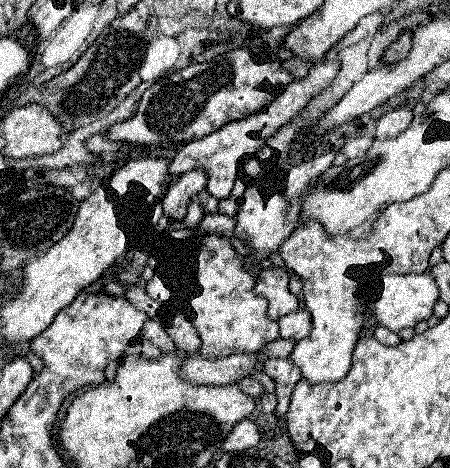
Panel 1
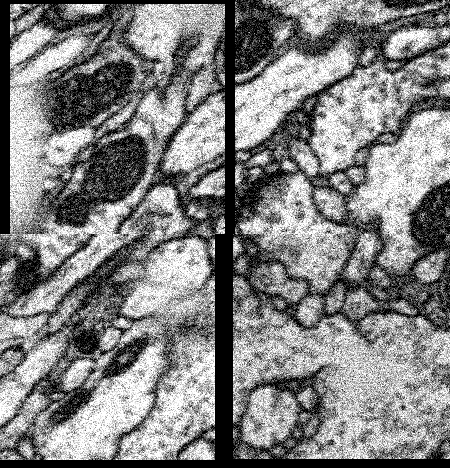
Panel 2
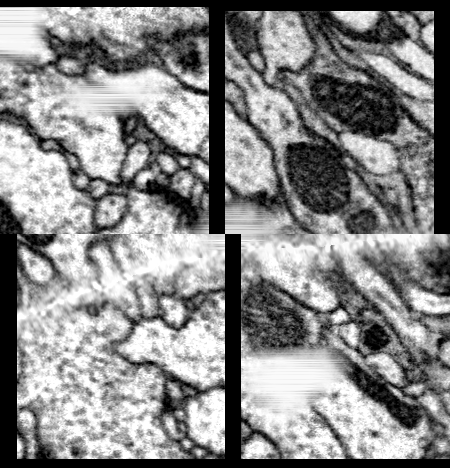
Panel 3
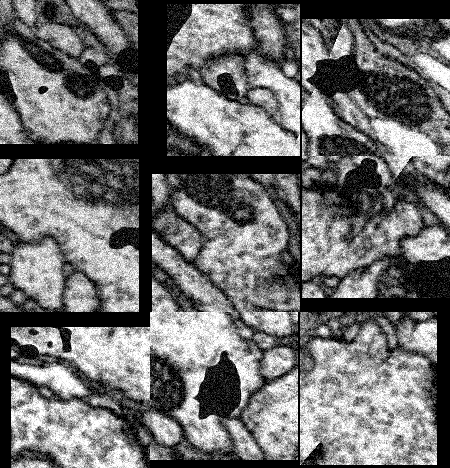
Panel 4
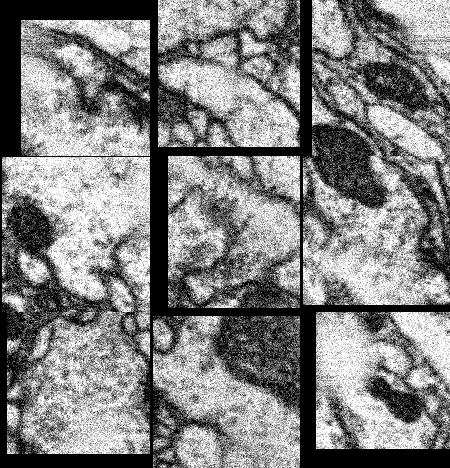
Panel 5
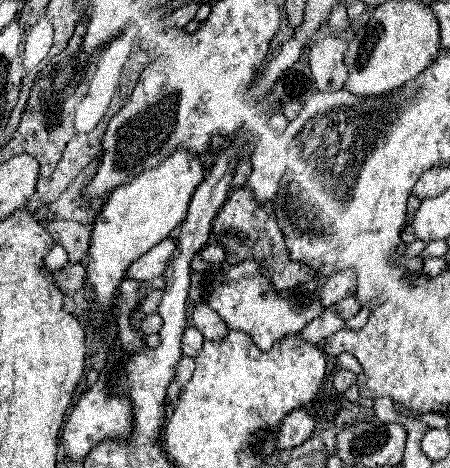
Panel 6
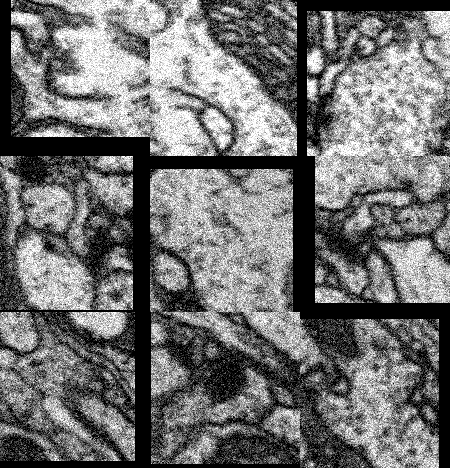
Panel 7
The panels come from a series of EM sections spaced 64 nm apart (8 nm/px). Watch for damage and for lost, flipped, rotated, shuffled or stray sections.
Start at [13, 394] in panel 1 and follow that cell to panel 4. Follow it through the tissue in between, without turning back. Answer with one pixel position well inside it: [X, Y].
[57, 377]

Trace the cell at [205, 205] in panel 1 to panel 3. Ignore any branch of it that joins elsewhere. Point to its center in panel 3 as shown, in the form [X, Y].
[195, 124]

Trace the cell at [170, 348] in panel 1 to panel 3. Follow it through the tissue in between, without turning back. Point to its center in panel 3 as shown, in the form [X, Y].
[97, 188]

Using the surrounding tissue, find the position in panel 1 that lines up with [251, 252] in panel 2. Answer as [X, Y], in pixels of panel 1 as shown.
[249, 257]

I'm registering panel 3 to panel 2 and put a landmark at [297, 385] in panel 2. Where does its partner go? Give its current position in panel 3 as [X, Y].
[184, 383]

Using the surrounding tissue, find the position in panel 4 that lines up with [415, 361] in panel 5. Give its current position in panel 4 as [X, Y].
[90, 40]

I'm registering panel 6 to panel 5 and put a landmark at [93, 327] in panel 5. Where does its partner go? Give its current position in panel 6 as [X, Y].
[362, 358]

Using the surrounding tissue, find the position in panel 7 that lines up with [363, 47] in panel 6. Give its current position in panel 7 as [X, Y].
[55, 244]

